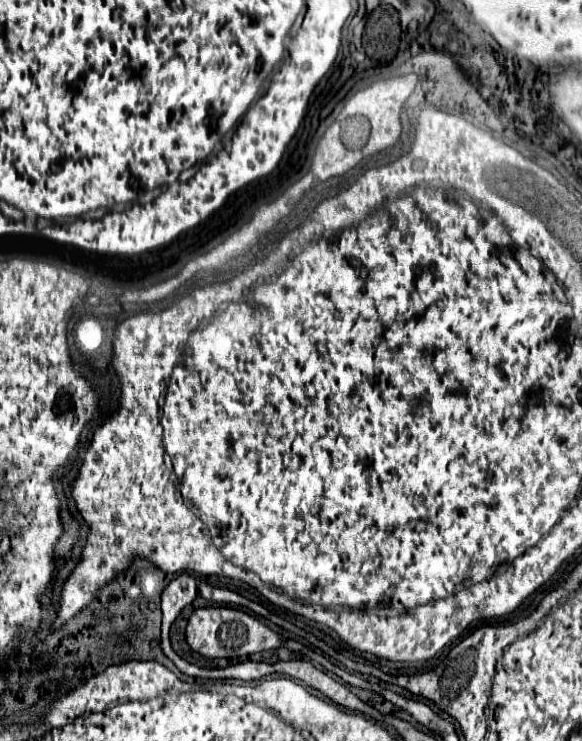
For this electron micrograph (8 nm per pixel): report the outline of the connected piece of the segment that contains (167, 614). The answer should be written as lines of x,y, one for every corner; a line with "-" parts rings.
182,573
178,575
174,581
168,583
168,587
162,591
161,594
161,635
160,646
164,655
186,675
192,677
192,663
184,661
182,657
178,657
170,645
170,625
172,621
178,617
178,613
188,605
192,603
196,597
204,597
204,599
212,599
214,593
212,593
212,587
198,581
196,577
188,575
188,573

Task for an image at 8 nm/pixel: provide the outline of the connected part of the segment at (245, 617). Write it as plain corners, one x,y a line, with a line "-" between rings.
200,607
194,609
194,613
188,619
186,625
186,643
192,651
204,655
204,657
240,657
240,655
252,655
266,649
280,647
280,637
270,631
264,623
256,621
244,611
236,611
230,607

